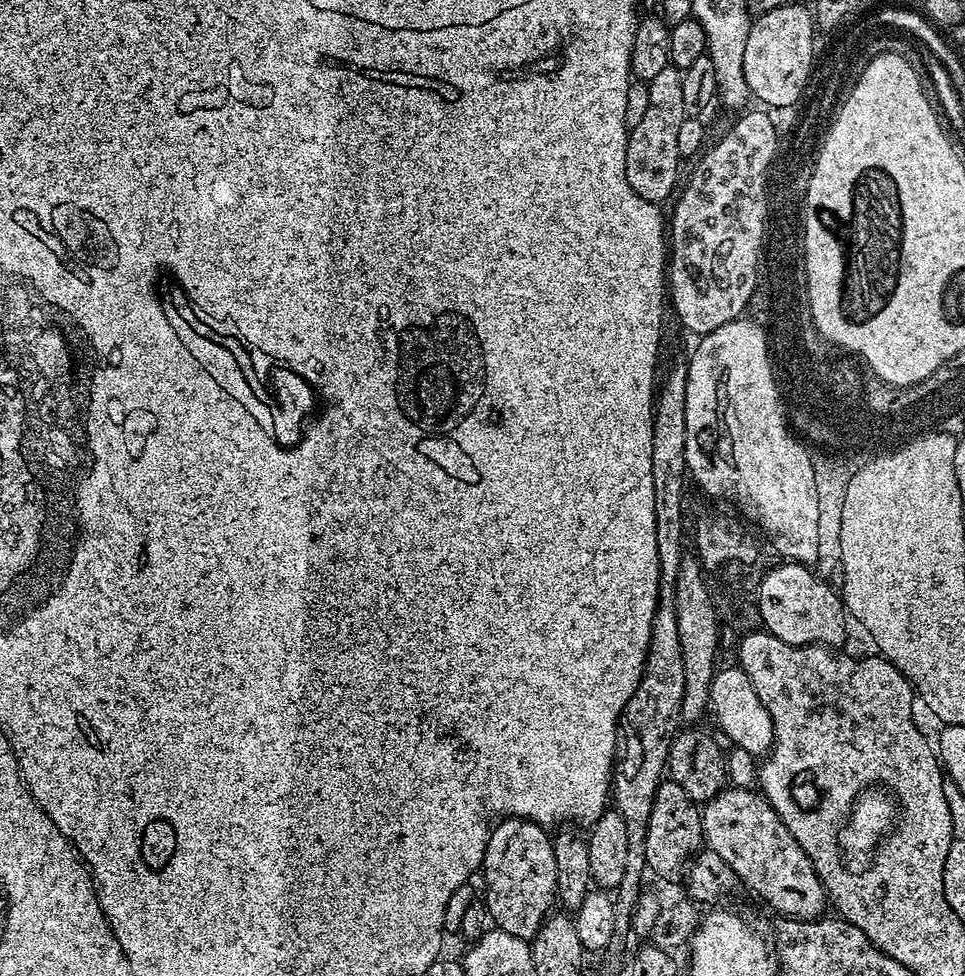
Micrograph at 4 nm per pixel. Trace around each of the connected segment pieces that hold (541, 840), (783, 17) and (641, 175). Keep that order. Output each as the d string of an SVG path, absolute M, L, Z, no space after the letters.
M501 819L490 834L482 865L482 896L487 901L495 927L529 942L553 911L556 896L553 837L544 832L547 831L532 820Z
M785 2L752 21L746 54L743 55L743 70L751 95L769 104L764 105L769 109L788 110L797 101L796 92L800 92L800 84L804 84L804 72L808 72L810 63L813 17L811 7L803 8L800 4Z
M669 66L666 70L647 81L650 102L643 115L642 122L628 133L626 146L626 182L642 198L653 202L664 202L664 199L675 193L676 179L680 176L682 157L678 150L678 129L686 118L682 102L682 82L684 74L681 69Z

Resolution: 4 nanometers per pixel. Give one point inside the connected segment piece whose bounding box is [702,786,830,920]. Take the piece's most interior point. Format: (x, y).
(739, 825)

